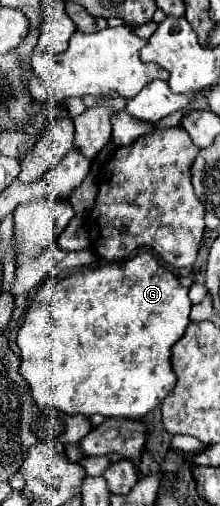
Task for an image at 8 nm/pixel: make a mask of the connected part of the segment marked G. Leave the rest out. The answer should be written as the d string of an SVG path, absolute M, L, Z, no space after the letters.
M141 251L125 263L107 263L107 265L101 265L101 267L95 267L95 269L83 267L81 271L75 271L65 279L47 277L47 281L41 285L41 289L33 297L33 303L27 307L23 323L21 323L19 333L17 333L17 345L21 349L19 373L21 373L23 379L27 379L29 387L31 387L33 401L39 405L41 410L44 407L51 407L67 415L91 417L91 415L99 413L103 417L141 419L141 417L149 415L169 395L169 391L175 387L177 375L173 373L171 361L169 361L171 359L171 347L183 337L183 333L189 325L189 311L191 311L191 299L187 295L187 287L183 287L171 271L161 267L151 251Z

